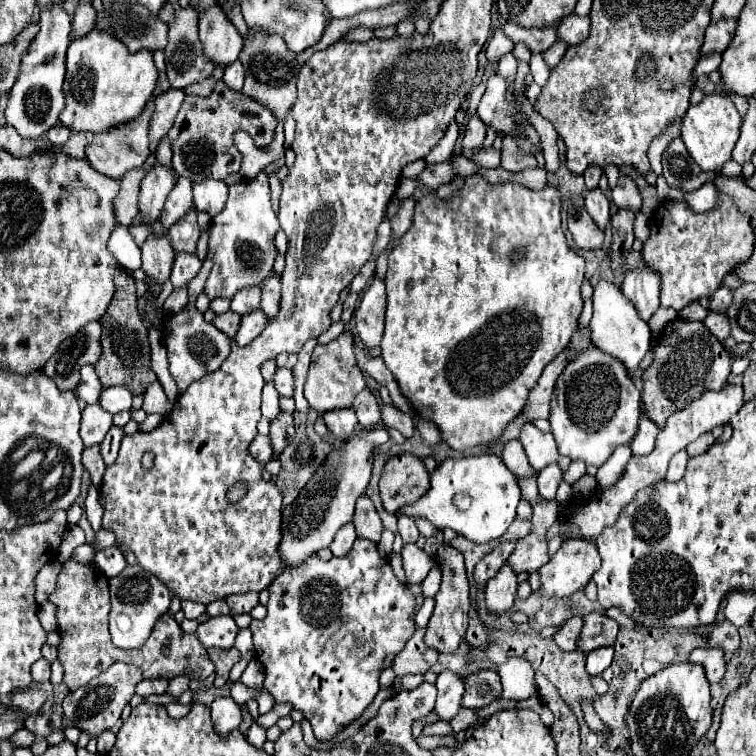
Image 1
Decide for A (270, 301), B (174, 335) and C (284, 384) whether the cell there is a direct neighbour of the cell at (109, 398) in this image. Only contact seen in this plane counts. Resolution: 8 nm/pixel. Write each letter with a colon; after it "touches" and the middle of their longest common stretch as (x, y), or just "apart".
A: apart
B: apart
C: apart

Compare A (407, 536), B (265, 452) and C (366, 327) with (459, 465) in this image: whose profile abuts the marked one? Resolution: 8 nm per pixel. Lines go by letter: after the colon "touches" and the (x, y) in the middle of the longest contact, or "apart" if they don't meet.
A: touches (406, 515)
B: apart
C: apart

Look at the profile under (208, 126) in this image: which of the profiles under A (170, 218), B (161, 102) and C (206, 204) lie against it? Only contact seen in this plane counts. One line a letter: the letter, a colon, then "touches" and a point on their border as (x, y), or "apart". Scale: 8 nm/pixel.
A: touches (186, 177)
B: touches (175, 115)
C: touches (209, 178)

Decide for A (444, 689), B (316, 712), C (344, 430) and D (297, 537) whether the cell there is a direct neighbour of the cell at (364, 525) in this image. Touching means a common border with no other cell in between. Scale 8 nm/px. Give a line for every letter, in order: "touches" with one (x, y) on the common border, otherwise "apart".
A: apart
B: touches (367, 539)
C: apart
D: touches (354, 507)

